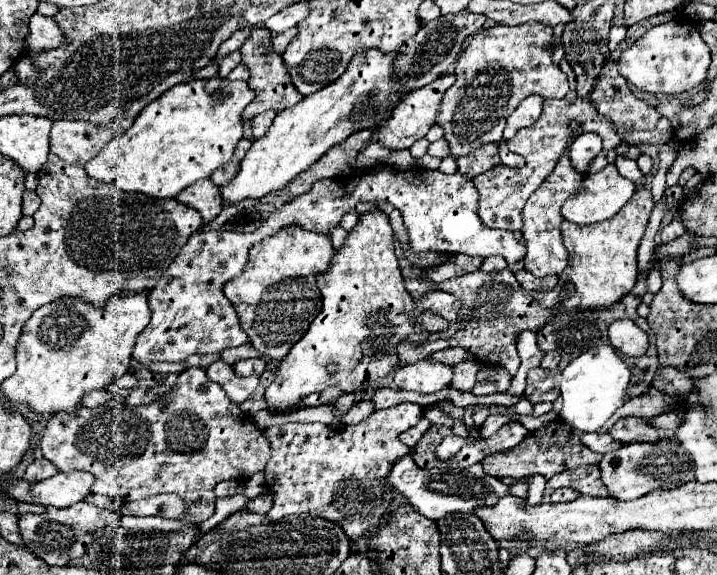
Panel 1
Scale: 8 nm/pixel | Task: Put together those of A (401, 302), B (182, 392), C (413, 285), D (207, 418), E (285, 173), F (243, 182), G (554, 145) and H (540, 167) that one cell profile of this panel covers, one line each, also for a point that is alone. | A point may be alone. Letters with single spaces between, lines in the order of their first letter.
A
B D
C
E F
G H

